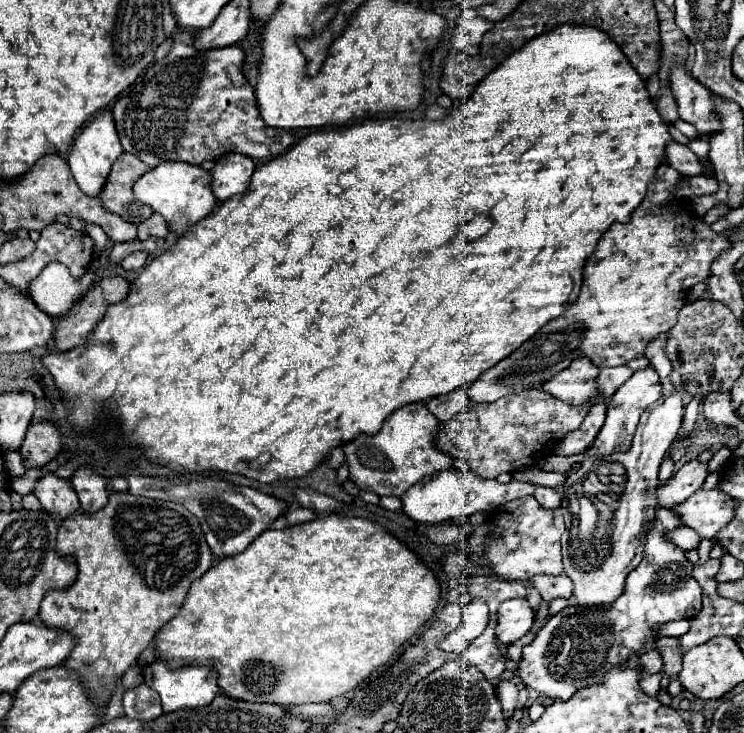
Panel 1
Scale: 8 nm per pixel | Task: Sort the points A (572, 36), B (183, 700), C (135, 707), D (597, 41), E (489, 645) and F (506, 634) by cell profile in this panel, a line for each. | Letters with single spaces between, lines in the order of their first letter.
A D
B
C
E
F

